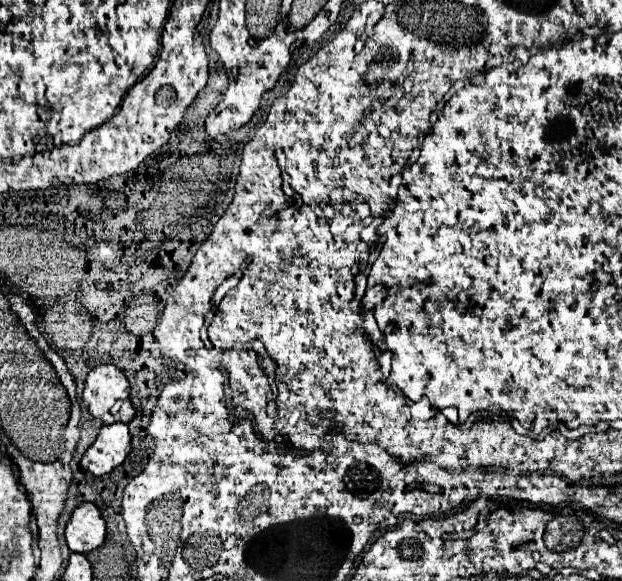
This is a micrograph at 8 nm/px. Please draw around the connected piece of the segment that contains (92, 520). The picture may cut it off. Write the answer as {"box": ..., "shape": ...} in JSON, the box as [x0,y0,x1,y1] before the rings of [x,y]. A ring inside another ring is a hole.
{"box":[64,502,106,554],"shape":[[[82,502],[70,516],[64,528],[66,542],[72,552],[86,554],[104,542],[106,524],[92,502]]]}

